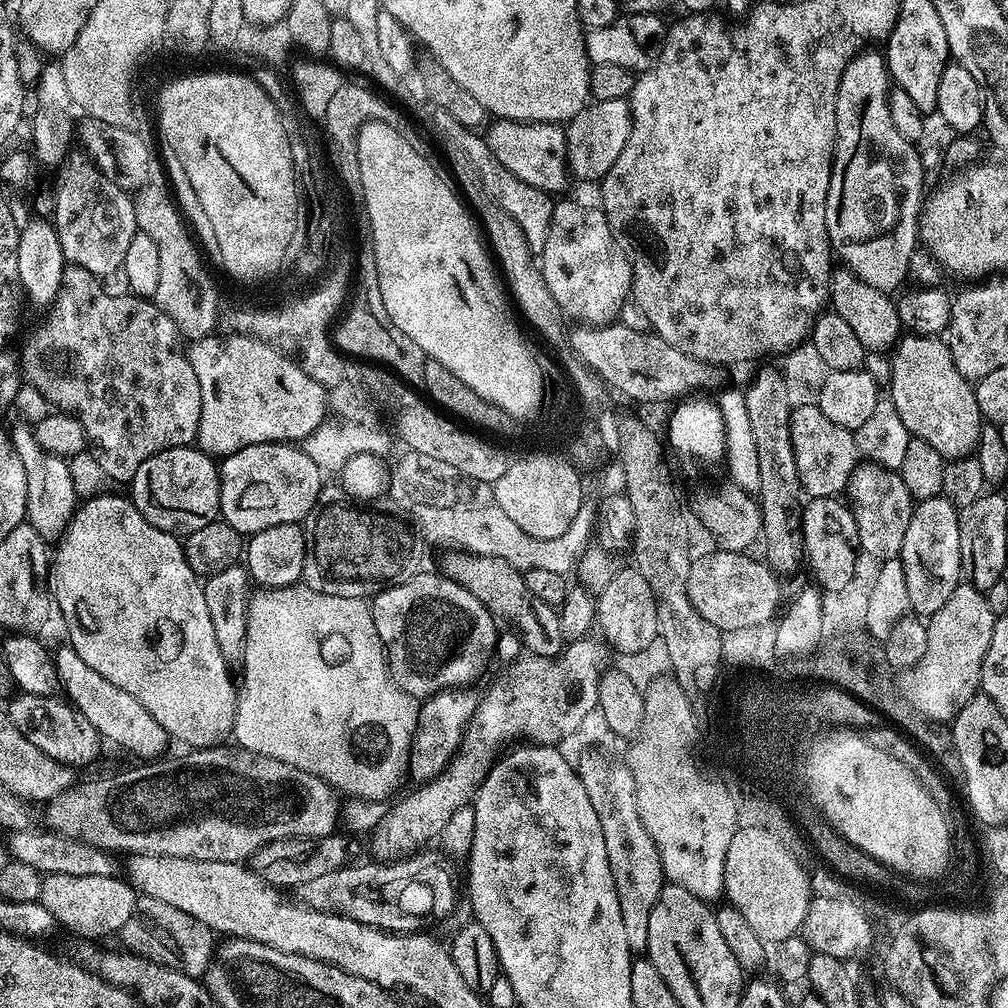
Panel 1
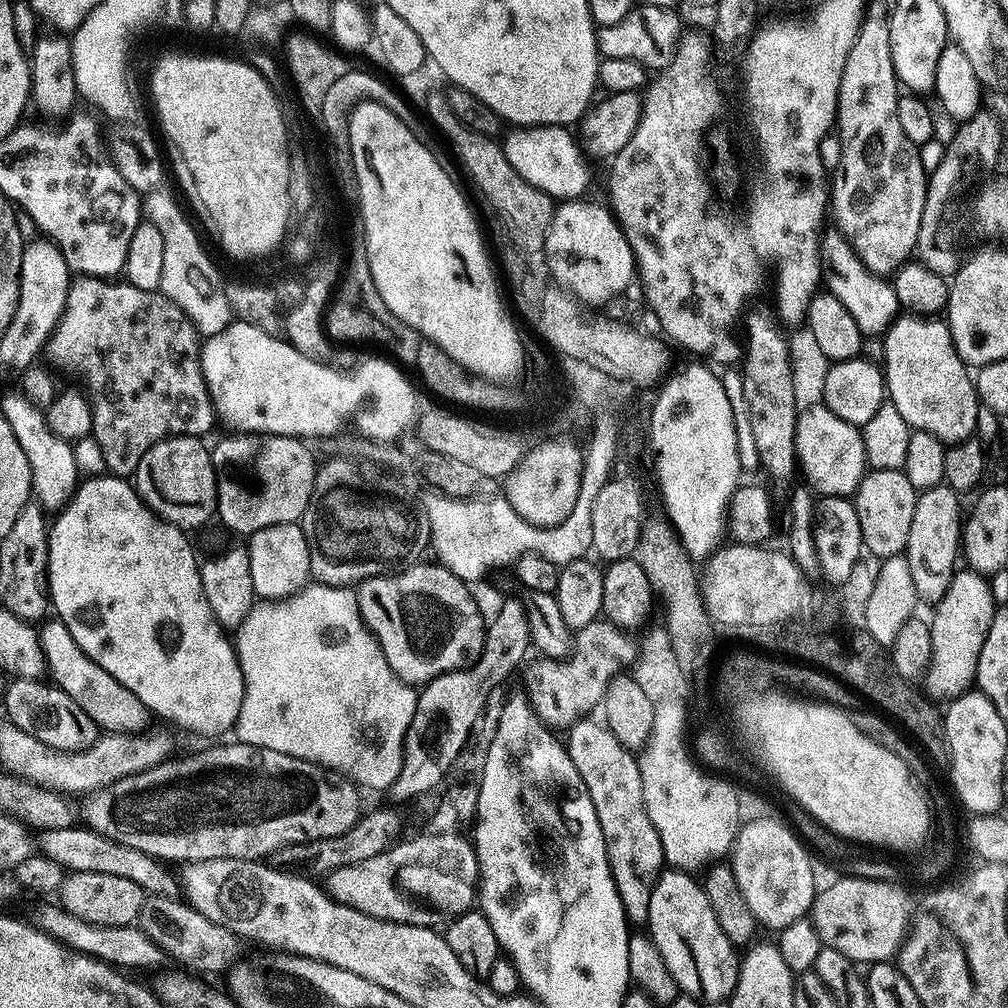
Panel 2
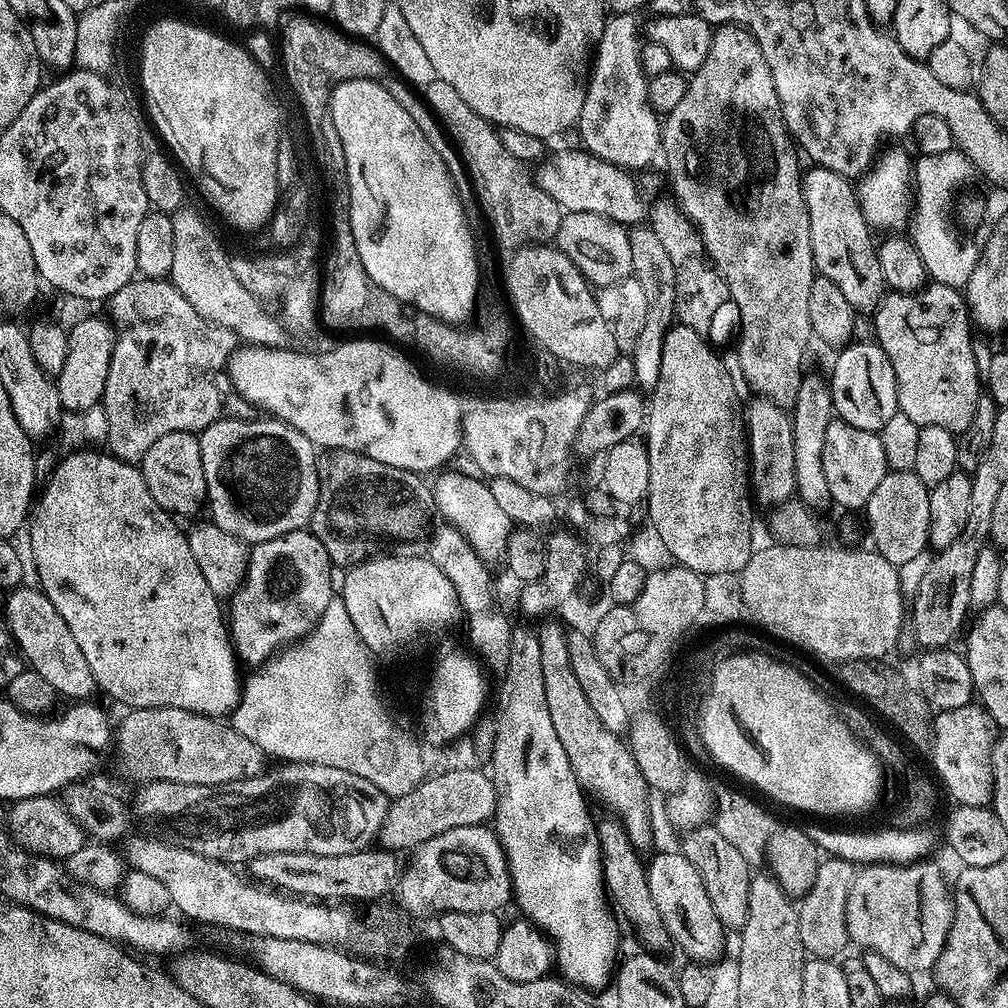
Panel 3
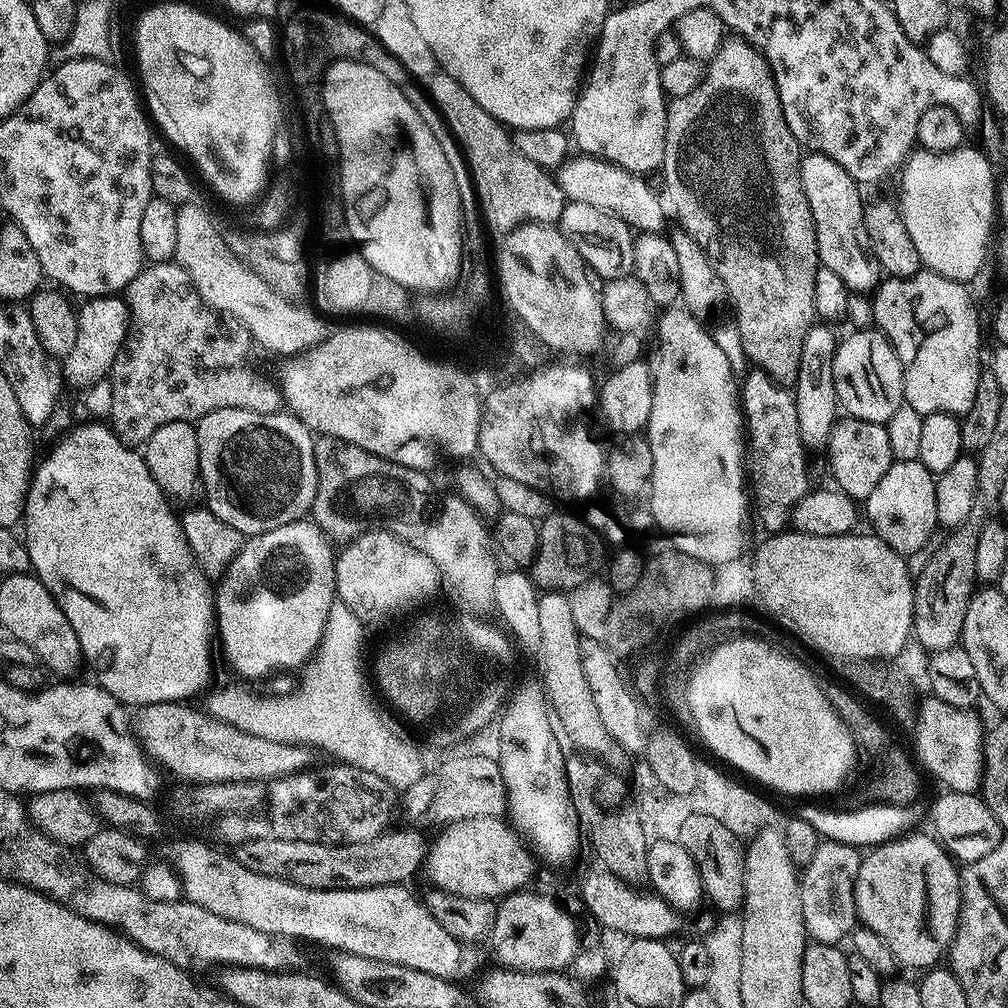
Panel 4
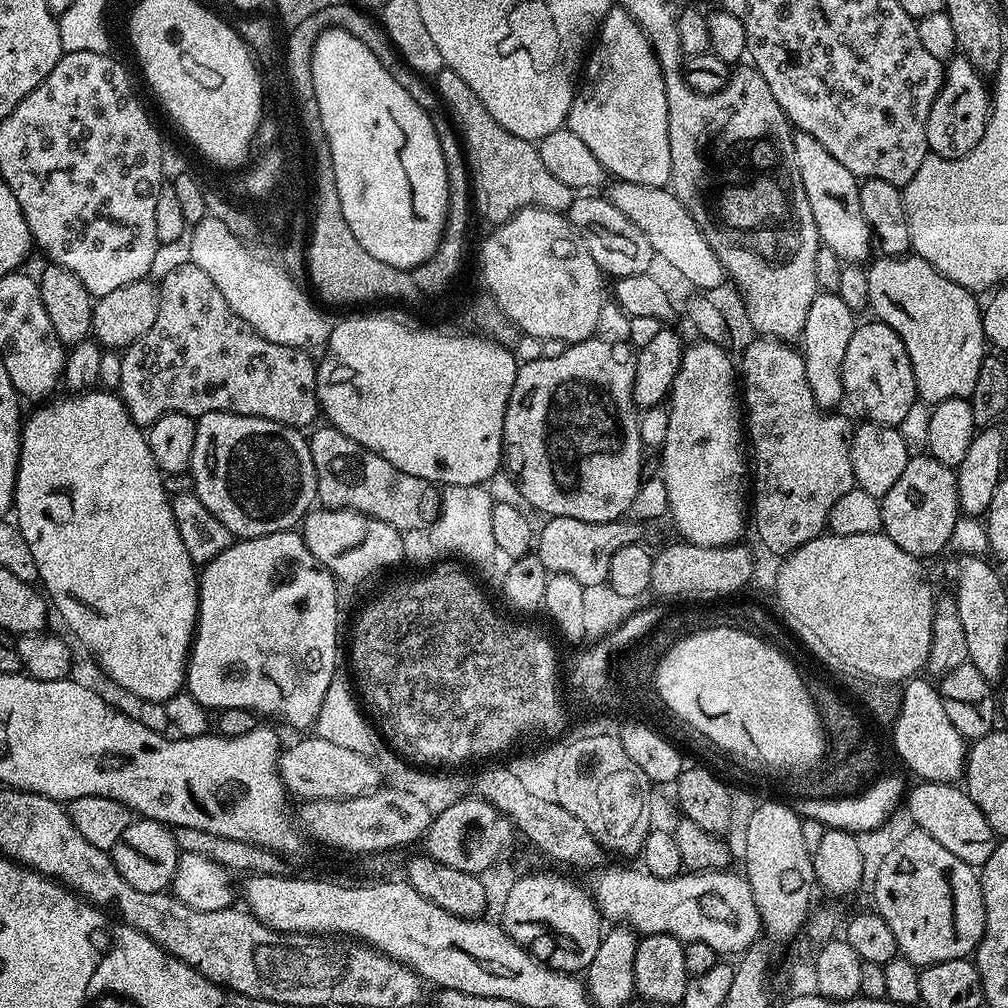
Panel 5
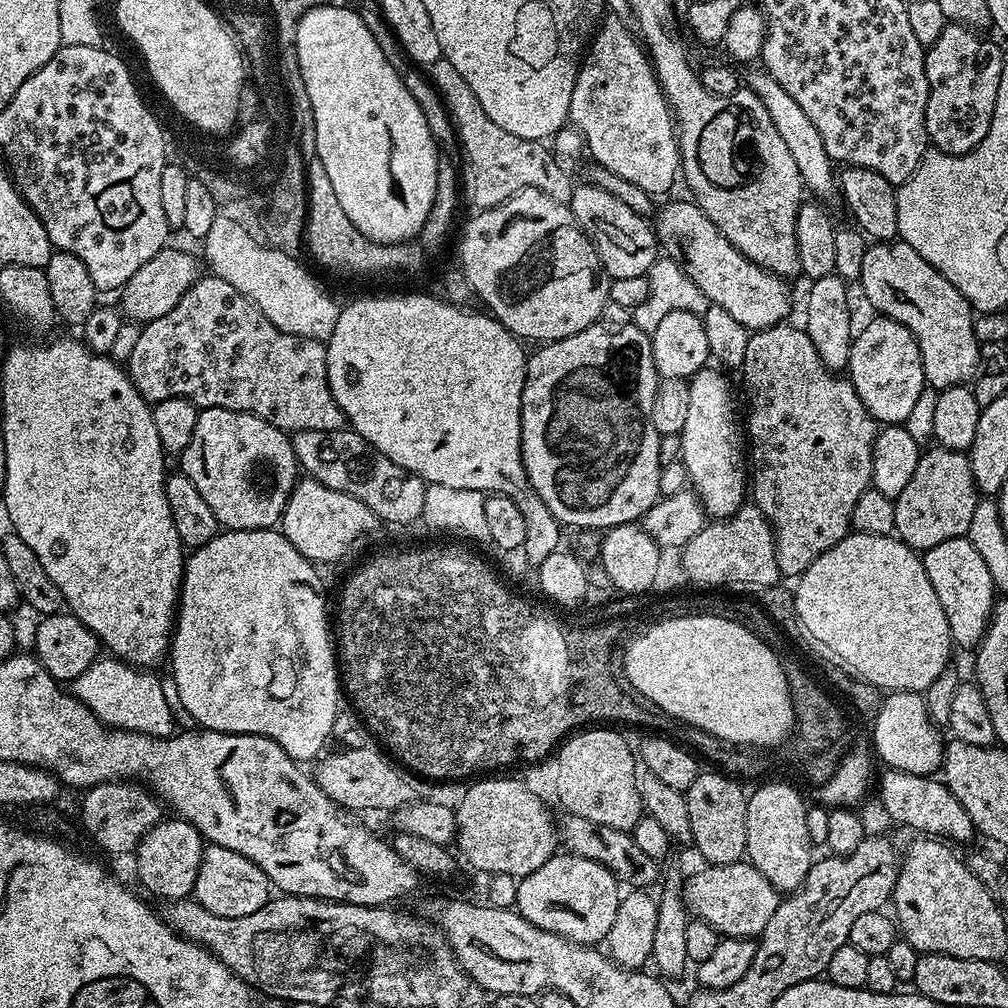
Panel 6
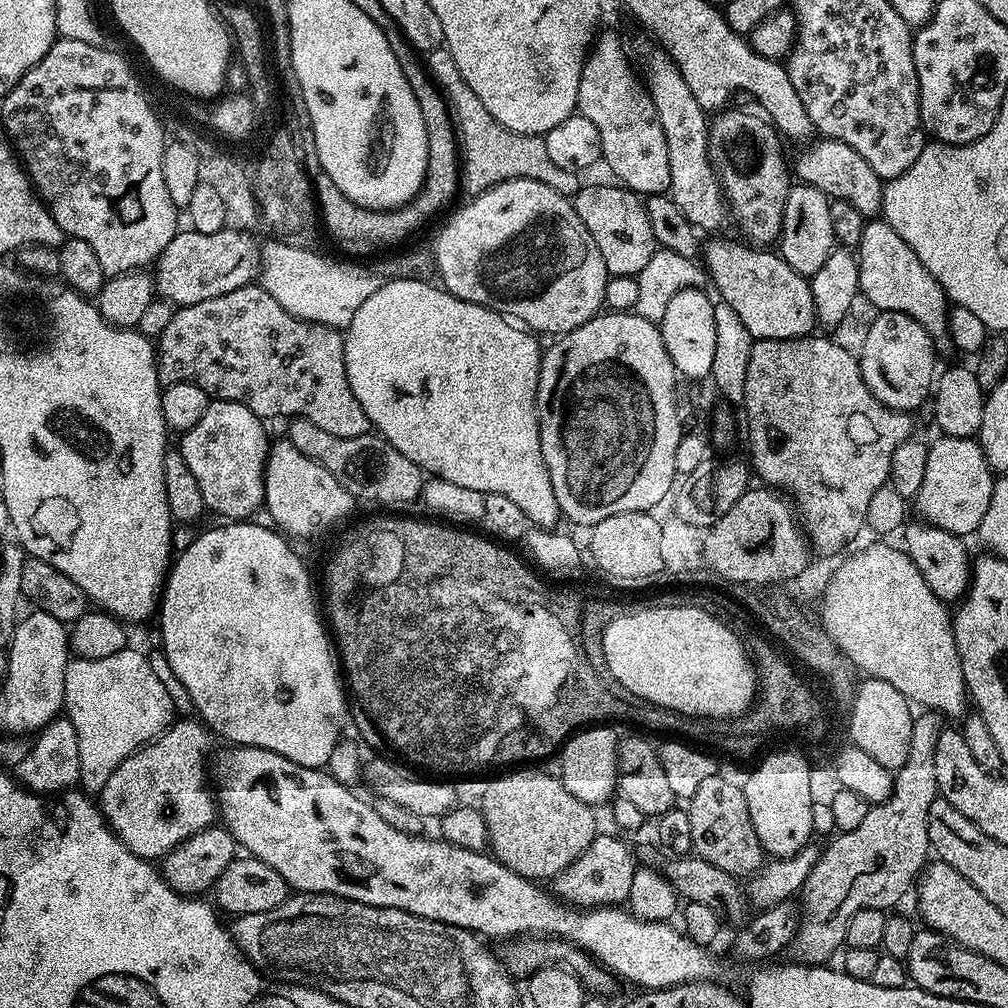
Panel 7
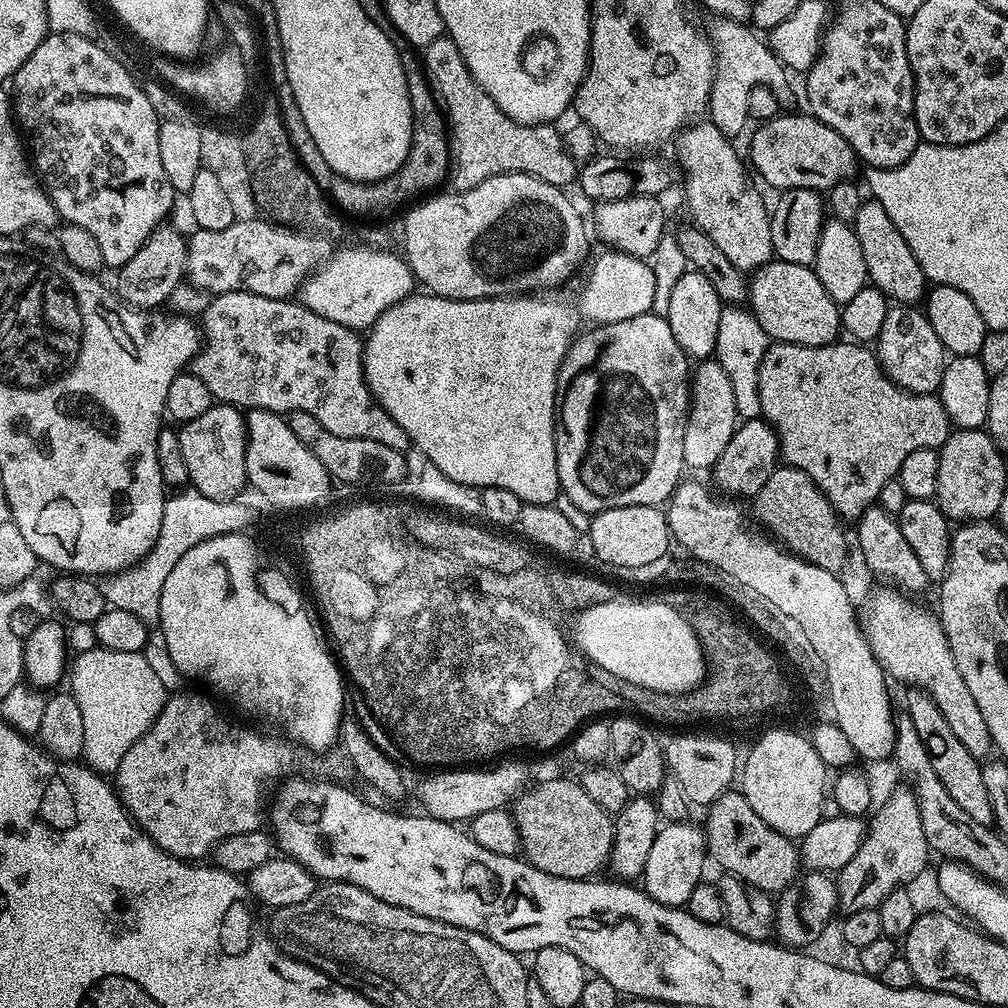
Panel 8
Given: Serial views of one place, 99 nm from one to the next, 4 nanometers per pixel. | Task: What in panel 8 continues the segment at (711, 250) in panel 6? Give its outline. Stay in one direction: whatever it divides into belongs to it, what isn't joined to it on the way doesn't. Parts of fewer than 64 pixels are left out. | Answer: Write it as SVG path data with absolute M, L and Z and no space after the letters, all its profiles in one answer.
M771 259L751 273L748 285L750 311L758 318L758 326L766 330L769 341L802 346L831 344L840 332L841 305L826 294L826 286L818 282L815 267Z

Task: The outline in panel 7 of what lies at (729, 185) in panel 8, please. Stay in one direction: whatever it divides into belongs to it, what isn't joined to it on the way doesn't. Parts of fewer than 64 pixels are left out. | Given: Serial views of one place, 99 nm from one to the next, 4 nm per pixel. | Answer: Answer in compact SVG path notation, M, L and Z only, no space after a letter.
M644 44L640 48L644 62L648 66L649 78L646 79L646 91L652 97L652 105L656 107L656 118L662 126L662 134L666 134L666 154L670 158L670 195L673 202L686 214L686 218L698 230L704 228L708 234L716 234L727 220L730 220L730 209L720 190L720 180L708 156L709 117L704 107L690 94L690 86L686 86L686 78L678 70L676 63L663 50L654 52L653 48Z

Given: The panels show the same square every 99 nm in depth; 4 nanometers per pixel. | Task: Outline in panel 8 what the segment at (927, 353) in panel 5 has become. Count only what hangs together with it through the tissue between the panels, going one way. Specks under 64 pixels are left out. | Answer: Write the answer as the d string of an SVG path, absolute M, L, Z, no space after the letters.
M868 198L858 210L854 221L856 237L862 246L862 254L866 257L866 270L871 287L877 288L883 296L897 305L919 305L926 296L926 281L922 266L918 266L918 258L914 258L914 250L906 246L906 238L898 234L898 226L890 222L890 214L882 207L882 202Z

